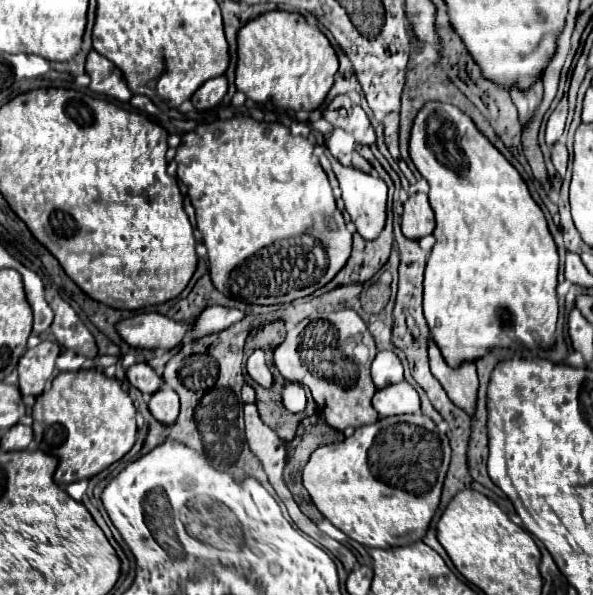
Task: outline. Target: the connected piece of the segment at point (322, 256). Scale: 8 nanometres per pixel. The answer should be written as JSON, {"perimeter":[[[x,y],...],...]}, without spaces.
{"perimeter":[[[236,115],[232,119],[218,119],[212,123],[204,123],[194,127],[192,131],[186,131],[182,135],[182,141],[176,149],[176,163],[178,163],[178,179],[186,185],[188,197],[196,209],[196,221],[198,221],[198,231],[204,235],[202,241],[208,249],[208,261],[210,261],[210,279],[214,287],[234,299],[234,301],[244,301],[244,303],[254,303],[254,305],[276,305],[276,303],[290,303],[294,299],[312,295],[316,289],[324,287],[334,275],[346,265],[352,249],[352,233],[344,225],[344,217],[340,209],[336,207],[328,177],[324,169],[318,163],[318,157],[314,155],[314,145],[304,139],[304,137],[294,137],[288,127],[282,123],[266,123],[266,121],[256,121],[246,115]]]}

